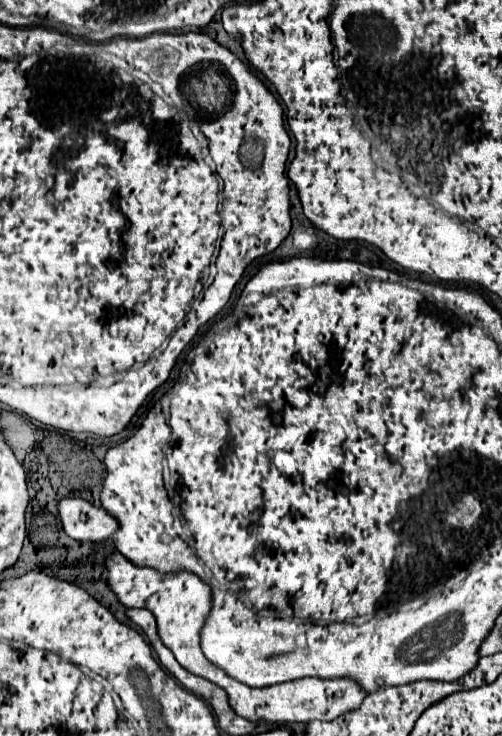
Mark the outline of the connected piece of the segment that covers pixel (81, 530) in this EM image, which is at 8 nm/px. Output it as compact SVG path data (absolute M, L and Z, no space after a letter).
M64 498L58 504L62 528L74 540L102 542L114 536L118 522L104 508L98 508L82 498Z

